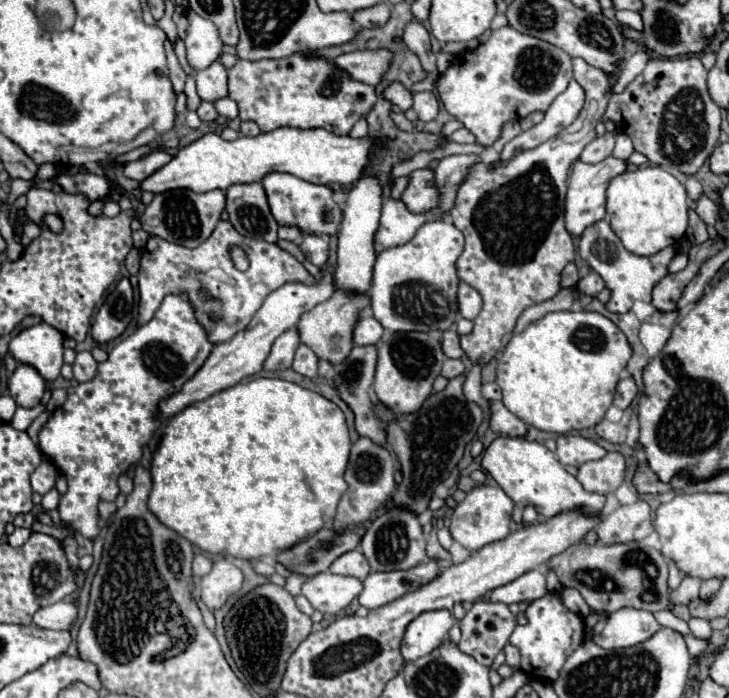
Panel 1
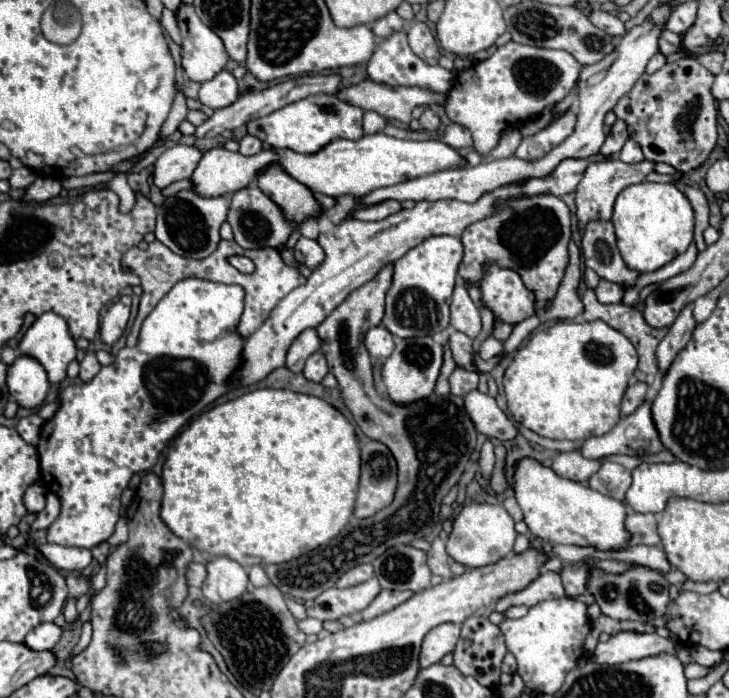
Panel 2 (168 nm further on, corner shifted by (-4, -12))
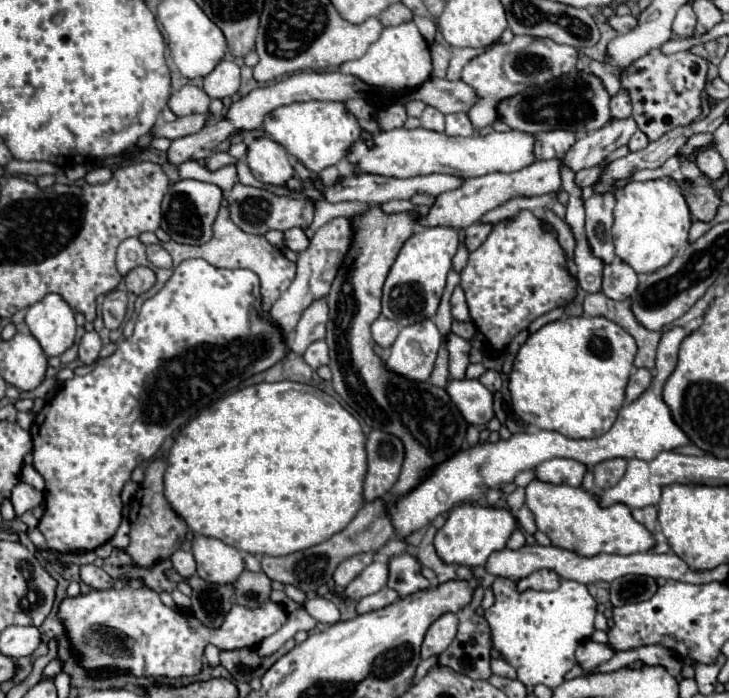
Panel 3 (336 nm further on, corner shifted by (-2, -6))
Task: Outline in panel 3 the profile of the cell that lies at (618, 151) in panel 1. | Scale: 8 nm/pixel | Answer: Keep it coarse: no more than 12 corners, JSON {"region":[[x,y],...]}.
{"region":[[640,130],[632,134],[628,148],[630,152],[644,150],[648,144]]}

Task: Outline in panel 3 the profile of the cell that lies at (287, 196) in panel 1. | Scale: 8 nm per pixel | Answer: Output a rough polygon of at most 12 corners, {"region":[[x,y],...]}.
{"region":[[272,138],[252,140],[246,160],[262,184],[294,178],[288,152]]}

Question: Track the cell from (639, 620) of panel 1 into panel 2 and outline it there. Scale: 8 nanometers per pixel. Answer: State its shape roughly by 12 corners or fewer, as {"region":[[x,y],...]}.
{"region":[[612,634],[596,646],[596,664],[672,654],[658,634]]}

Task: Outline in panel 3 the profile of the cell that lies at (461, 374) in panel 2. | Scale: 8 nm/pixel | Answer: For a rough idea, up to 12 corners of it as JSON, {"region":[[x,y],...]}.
{"region":[[450,334],[450,378],[464,380],[470,342]]}

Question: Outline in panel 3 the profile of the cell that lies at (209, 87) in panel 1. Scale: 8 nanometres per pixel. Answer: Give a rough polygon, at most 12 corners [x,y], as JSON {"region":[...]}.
{"region":[[222,60],[204,76],[210,98],[238,92],[240,68]]}

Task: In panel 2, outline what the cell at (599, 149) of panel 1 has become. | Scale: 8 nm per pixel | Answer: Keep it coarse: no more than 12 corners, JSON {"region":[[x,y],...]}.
{"region":[[616,120],[606,136],[602,154],[618,154],[628,140],[624,120]]}

